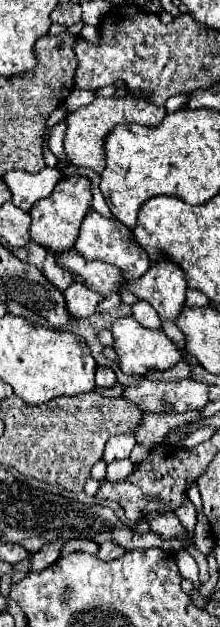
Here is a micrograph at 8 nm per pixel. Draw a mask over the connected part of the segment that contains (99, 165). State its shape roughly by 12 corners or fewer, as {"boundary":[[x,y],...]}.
{"boundary":[[97,96],[65,118],[73,166],[105,168],[103,142],[117,124],[157,126],[165,106]]}

